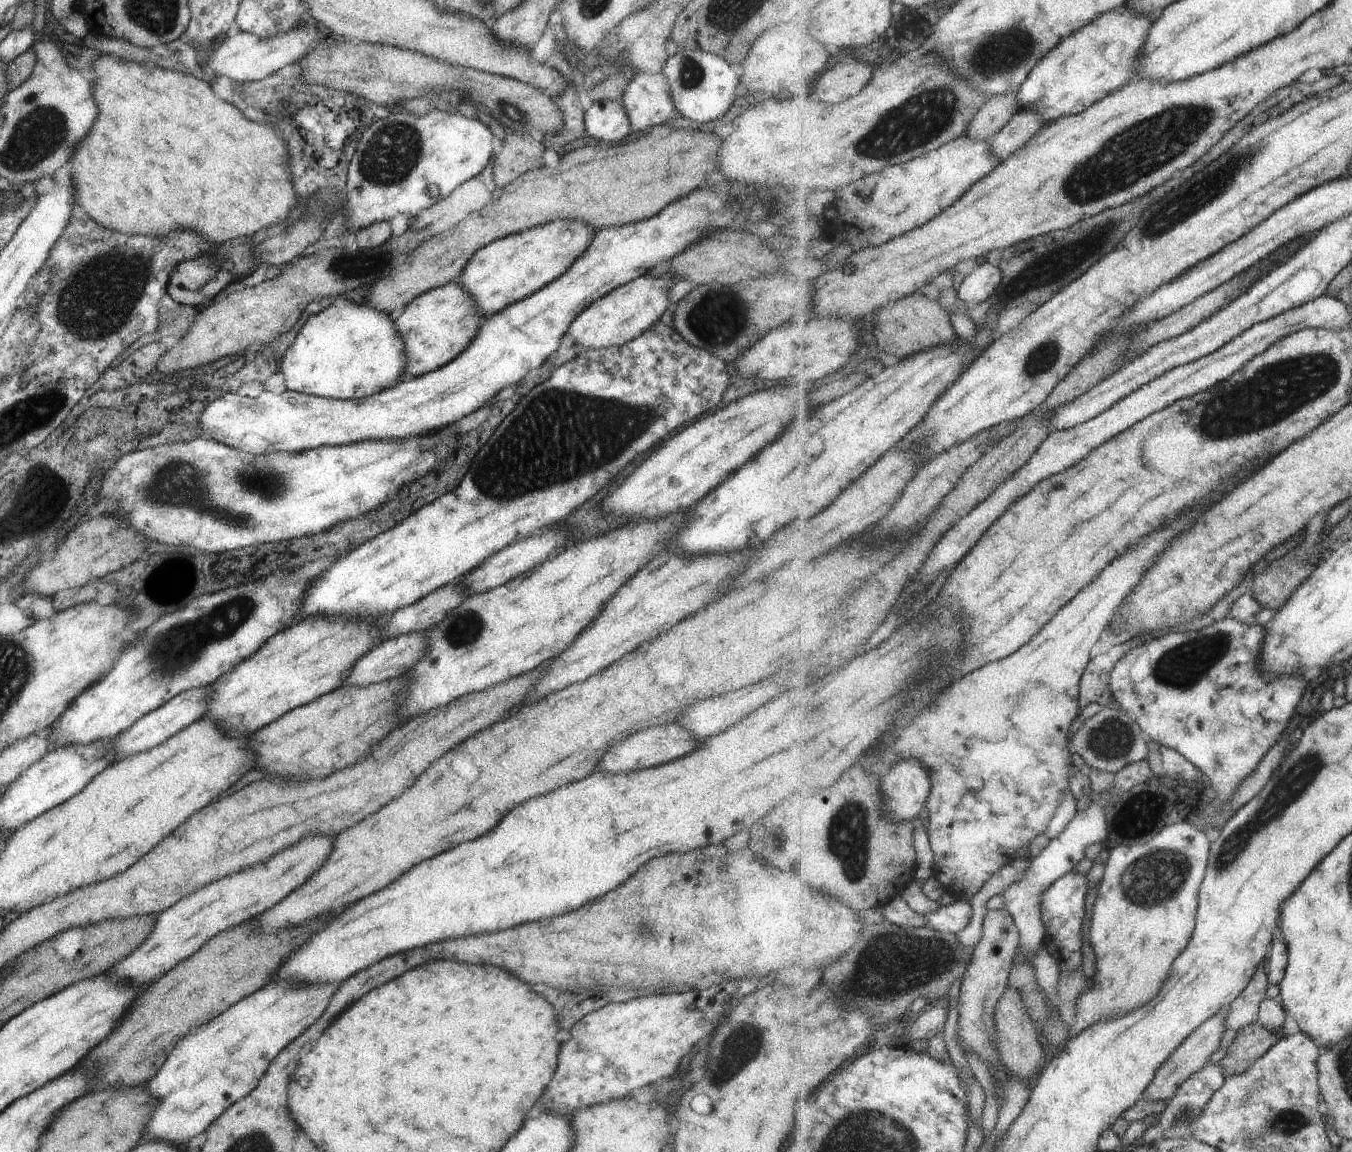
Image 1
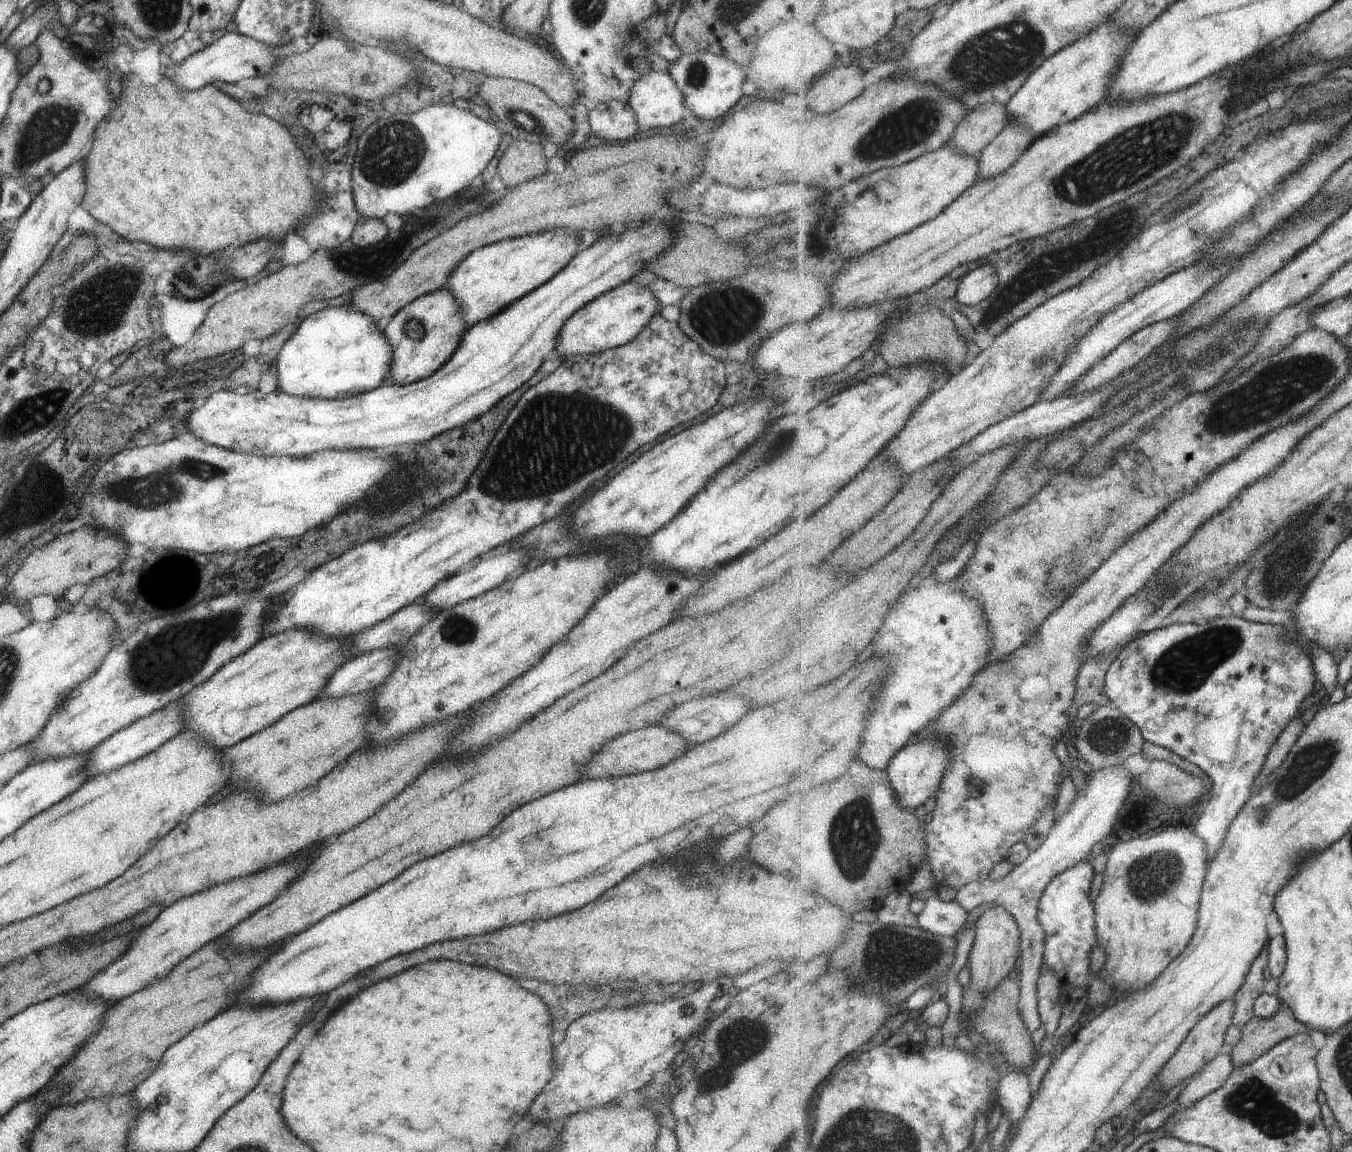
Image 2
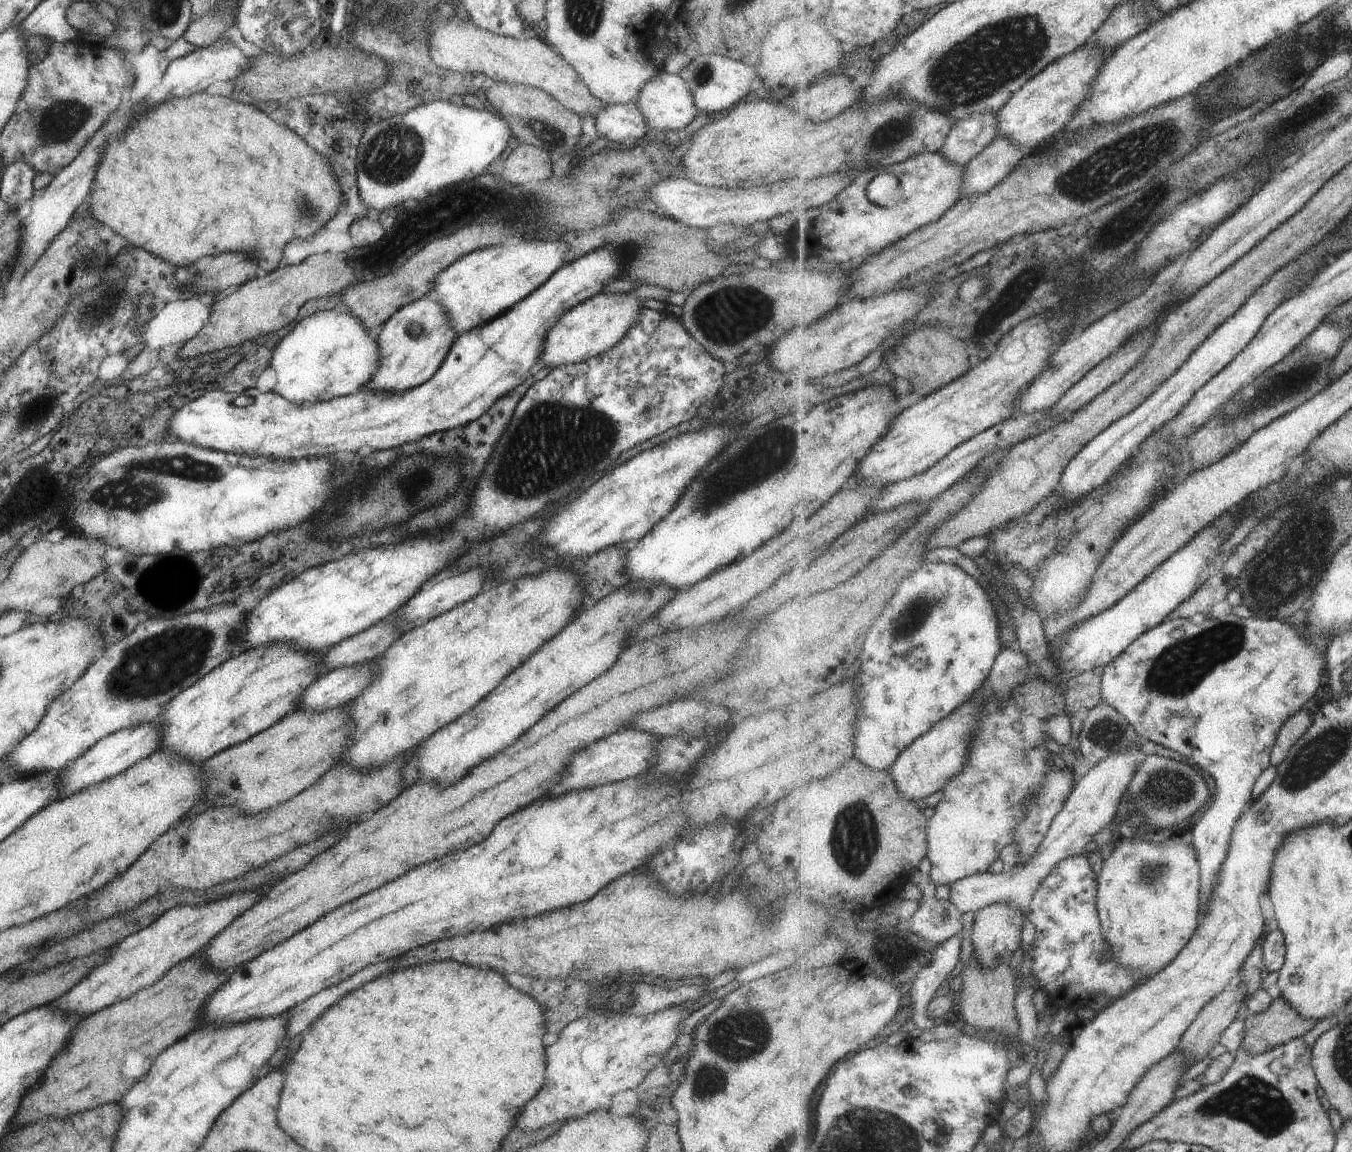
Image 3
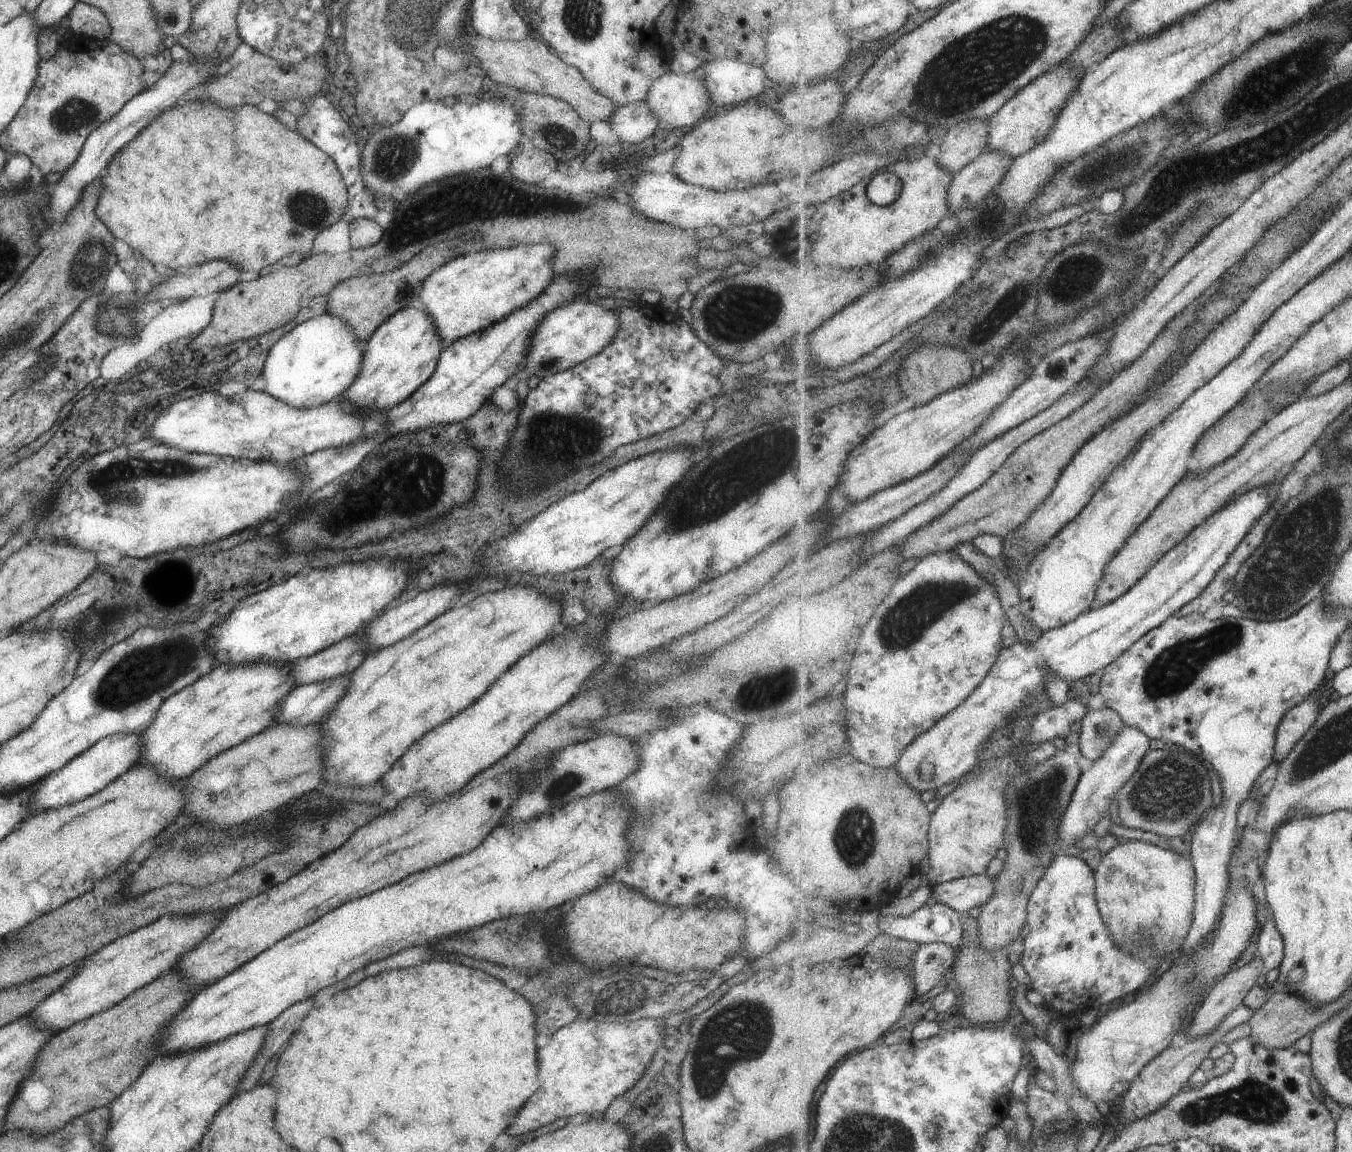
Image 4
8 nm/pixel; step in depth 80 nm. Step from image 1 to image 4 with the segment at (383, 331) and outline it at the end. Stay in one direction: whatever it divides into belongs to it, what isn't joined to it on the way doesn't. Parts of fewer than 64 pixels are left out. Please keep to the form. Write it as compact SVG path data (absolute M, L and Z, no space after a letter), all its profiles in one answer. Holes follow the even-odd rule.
M327 312L312 316L297 324L269 348L261 370L265 381L263 392L298 409L329 402L331 399L339 397L358 376L362 366L362 354L362 342L343 319Z

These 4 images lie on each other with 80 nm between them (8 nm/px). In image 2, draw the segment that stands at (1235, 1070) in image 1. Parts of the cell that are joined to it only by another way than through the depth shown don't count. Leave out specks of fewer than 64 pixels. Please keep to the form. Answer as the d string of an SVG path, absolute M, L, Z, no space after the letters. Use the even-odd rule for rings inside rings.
M1282 1004L1282 1009L1273 1018L1256 1016L1242 1028L1242 1039L1229 1054L1234 1068L1255 1062L1280 1042L1308 1030L1286 1004Z

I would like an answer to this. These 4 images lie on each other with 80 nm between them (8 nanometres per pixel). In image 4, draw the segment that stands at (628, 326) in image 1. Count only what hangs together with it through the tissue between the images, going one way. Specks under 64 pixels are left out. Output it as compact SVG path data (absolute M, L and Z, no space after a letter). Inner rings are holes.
M589 295L588 299L569 301L549 311L531 335L524 367L509 381L505 381L504 387L514 390L516 382L521 379L527 381L533 375L539 379L551 376L579 364L607 346L618 329L618 316L613 309L605 309L595 303L597 299Z

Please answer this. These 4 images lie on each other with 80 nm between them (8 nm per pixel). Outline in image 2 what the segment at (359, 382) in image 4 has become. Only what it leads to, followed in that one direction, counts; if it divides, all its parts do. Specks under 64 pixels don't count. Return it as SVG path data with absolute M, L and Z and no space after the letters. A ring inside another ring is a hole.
M445 287L402 306L382 331L392 348L390 373L384 379L385 384L404 385L433 374L454 353L465 330L458 302Z

